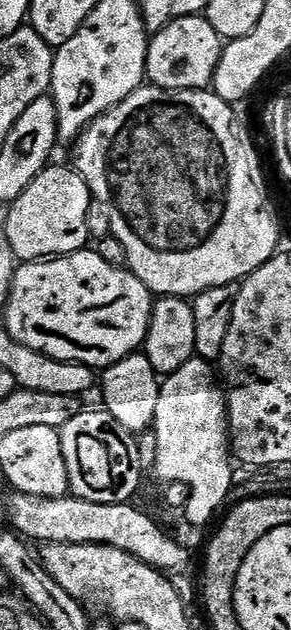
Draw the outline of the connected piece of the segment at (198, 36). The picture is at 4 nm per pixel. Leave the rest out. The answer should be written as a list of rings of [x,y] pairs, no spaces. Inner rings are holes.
[[[205,16],[176,19],[150,38],[146,78],[152,86],[168,91],[206,90],[213,82],[223,51],[221,36]]]

